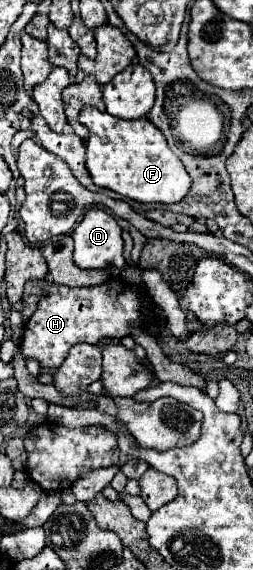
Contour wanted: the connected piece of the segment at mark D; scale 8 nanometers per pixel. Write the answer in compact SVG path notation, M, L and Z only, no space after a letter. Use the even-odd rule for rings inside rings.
M99 208L87 210L79 226L73 230L73 260L79 268L125 268L121 226L111 214Z

